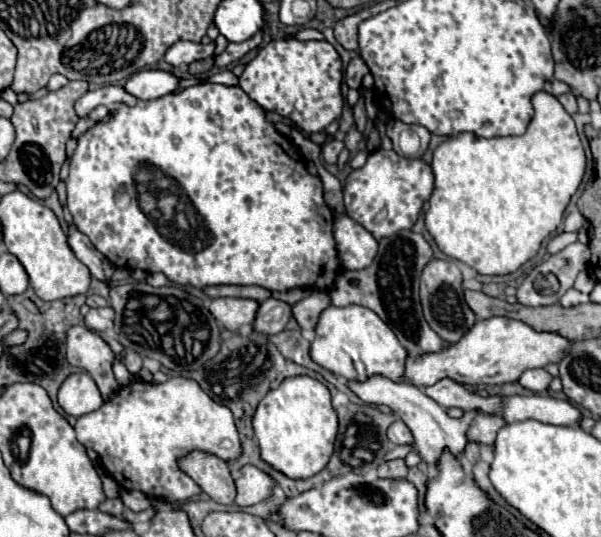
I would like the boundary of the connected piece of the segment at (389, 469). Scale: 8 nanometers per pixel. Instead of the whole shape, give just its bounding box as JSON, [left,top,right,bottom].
[377,460,407,480]

